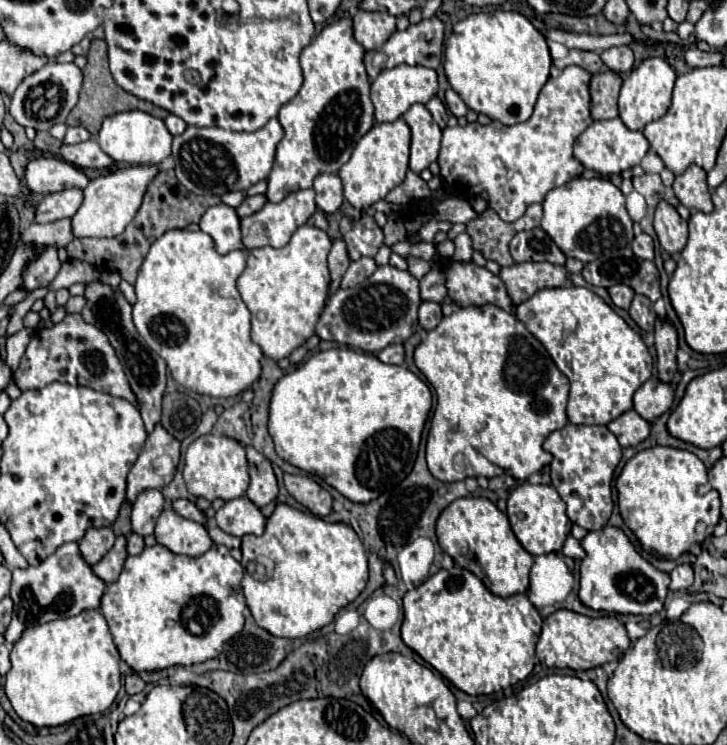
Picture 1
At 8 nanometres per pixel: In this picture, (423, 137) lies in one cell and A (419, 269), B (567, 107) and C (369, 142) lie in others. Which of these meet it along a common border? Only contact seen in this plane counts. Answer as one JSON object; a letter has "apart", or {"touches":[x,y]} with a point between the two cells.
{"A":"apart","B":{"touches":[440,145]},"C":{"touches":[410,140]}}

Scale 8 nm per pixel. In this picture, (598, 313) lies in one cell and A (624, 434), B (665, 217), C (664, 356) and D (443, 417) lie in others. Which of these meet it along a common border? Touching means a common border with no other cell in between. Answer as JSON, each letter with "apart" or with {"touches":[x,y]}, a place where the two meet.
{"A":{"touches":[619,416]},"B":"apart","C":{"touches":[654,364]},"D":{"touches":[551,359]}}

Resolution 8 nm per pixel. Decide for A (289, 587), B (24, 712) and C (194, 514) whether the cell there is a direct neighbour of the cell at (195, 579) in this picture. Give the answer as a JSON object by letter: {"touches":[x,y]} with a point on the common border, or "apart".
{"A":{"touches":[241,584]},"B":{"touches":[111,633]},"C":"apart"}

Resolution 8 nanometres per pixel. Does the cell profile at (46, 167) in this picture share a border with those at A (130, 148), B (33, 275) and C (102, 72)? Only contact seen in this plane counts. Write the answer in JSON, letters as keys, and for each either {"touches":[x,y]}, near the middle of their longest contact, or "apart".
{"A":"apart","B":"apart","C":"apart"}

